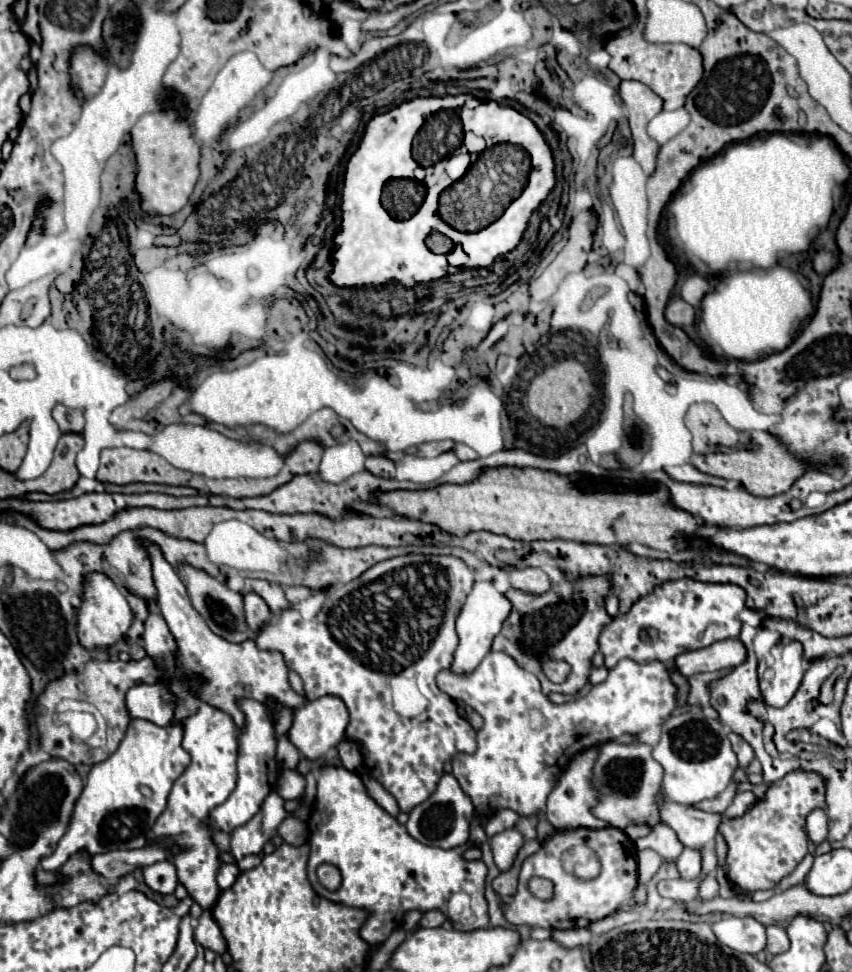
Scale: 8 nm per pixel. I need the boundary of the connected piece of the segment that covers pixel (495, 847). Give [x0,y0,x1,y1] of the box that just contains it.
[490,828,524,872]

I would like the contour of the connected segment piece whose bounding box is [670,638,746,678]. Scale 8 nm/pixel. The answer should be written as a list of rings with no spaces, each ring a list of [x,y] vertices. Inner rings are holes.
[[[736,638],[716,642],[708,648],[702,650],[690,650],[674,658],[674,664],[670,666],[676,668],[684,678],[690,678],[698,672],[716,672],[724,668],[734,668],[742,664],[746,658],[746,648],[744,644]]]

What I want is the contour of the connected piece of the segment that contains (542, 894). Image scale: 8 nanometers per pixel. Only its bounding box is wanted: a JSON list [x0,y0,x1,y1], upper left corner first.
[530,878,552,900]

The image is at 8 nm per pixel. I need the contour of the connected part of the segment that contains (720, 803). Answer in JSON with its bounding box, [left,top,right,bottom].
[692,782,736,814]

